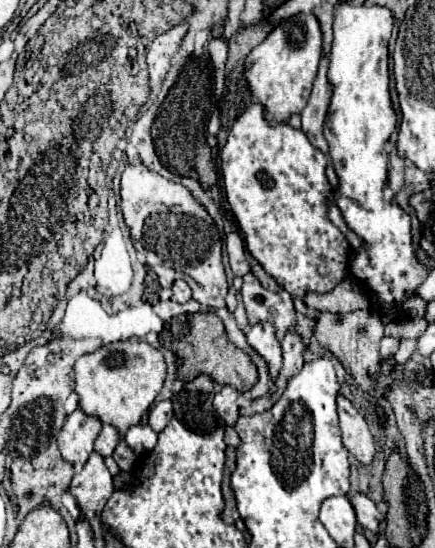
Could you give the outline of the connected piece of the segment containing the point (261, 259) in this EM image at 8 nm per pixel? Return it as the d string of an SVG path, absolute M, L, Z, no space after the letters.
M253 103L235 121L221 151L223 189L243 233L245 247L257 259L257 263L277 281L277 285L281 285L297 299L307 293L329 293L345 279L349 243L327 217L327 197L331 185L325 177L325 165L327 155L315 149L307 141L303 131L295 131L287 123L271 127L259 103Z

